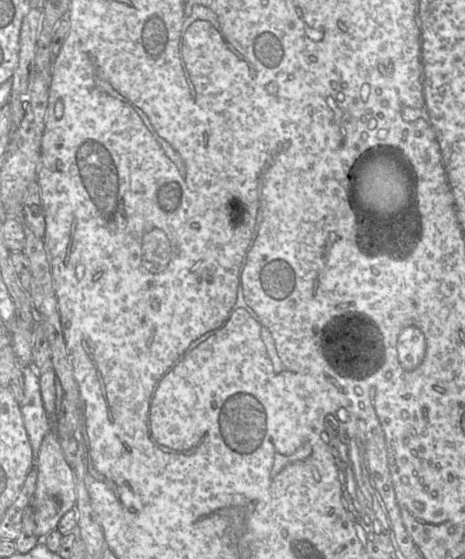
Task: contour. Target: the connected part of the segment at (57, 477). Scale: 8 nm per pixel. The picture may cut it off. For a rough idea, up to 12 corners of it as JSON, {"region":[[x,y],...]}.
{"region":[[49,431],[32,499],[39,541],[76,506],[74,470]]}

